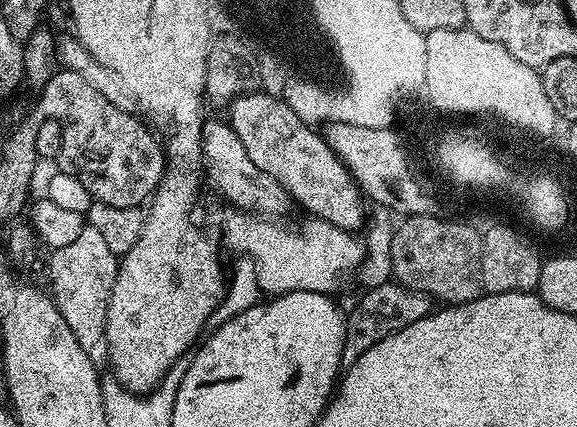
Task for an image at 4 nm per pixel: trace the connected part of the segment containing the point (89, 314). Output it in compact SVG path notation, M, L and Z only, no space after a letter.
M84 226L83 232L70 245L56 247L51 255L51 287L49 294L54 299L65 325L73 329L77 345L85 349L90 359L106 360L107 357L107 314L113 293L120 260L111 252L109 245L97 229Z

